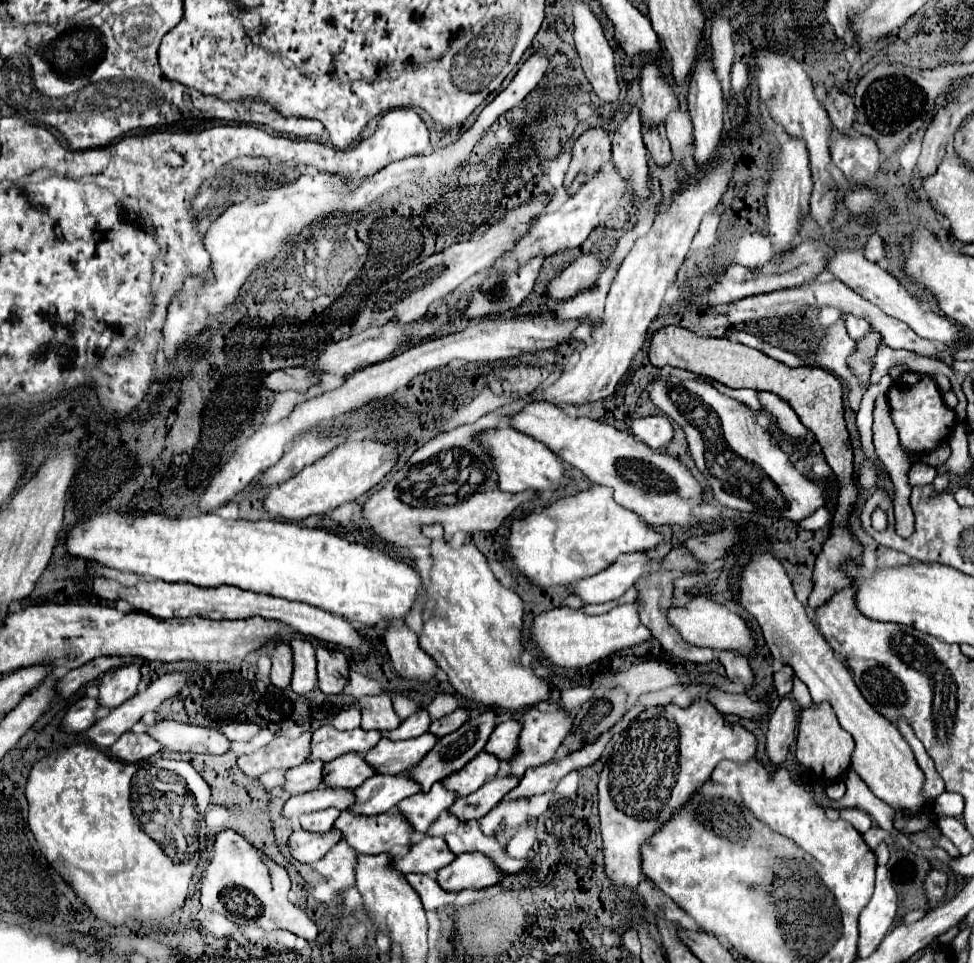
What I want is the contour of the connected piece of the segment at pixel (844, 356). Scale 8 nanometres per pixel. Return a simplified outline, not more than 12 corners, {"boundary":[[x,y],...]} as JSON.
{"boundary":[[844,321],[826,329],[814,361],[840,377],[852,411],[868,385],[848,367],[856,343]]}

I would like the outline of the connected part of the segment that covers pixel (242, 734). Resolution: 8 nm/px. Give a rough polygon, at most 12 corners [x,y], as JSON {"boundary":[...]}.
{"boundary":[[230,723],[222,733],[230,741],[250,741],[260,725]]}

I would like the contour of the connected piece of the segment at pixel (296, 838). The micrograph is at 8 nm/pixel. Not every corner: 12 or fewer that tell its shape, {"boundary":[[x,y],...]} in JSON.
{"boundary":[[304,829],[290,835],[288,849],[296,861],[314,863],[342,835],[332,829],[312,835]]}

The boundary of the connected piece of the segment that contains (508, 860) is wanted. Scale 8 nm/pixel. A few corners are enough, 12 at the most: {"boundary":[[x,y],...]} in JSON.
{"boundary":[[462,821],[444,839],[452,853],[480,851],[504,873],[520,873],[528,859],[512,859],[476,821]]}

